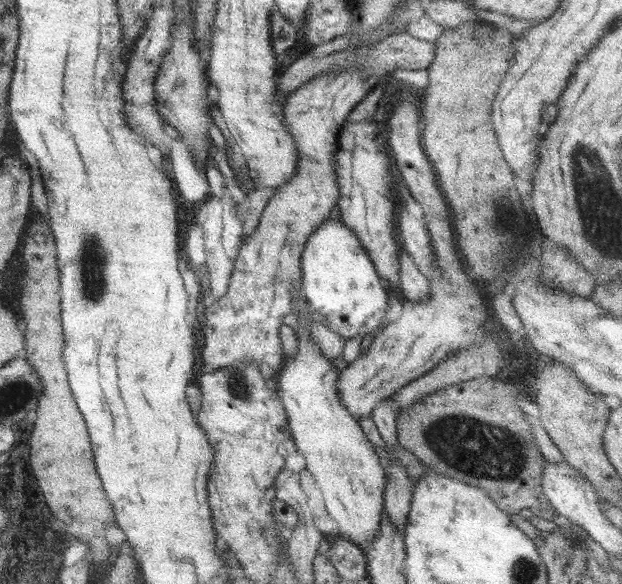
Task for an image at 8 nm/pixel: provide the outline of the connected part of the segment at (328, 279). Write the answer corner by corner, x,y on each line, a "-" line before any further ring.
339,216
322,222
301,255
302,295
312,311
328,320
328,328
345,339
374,331
387,312
388,287
366,251

